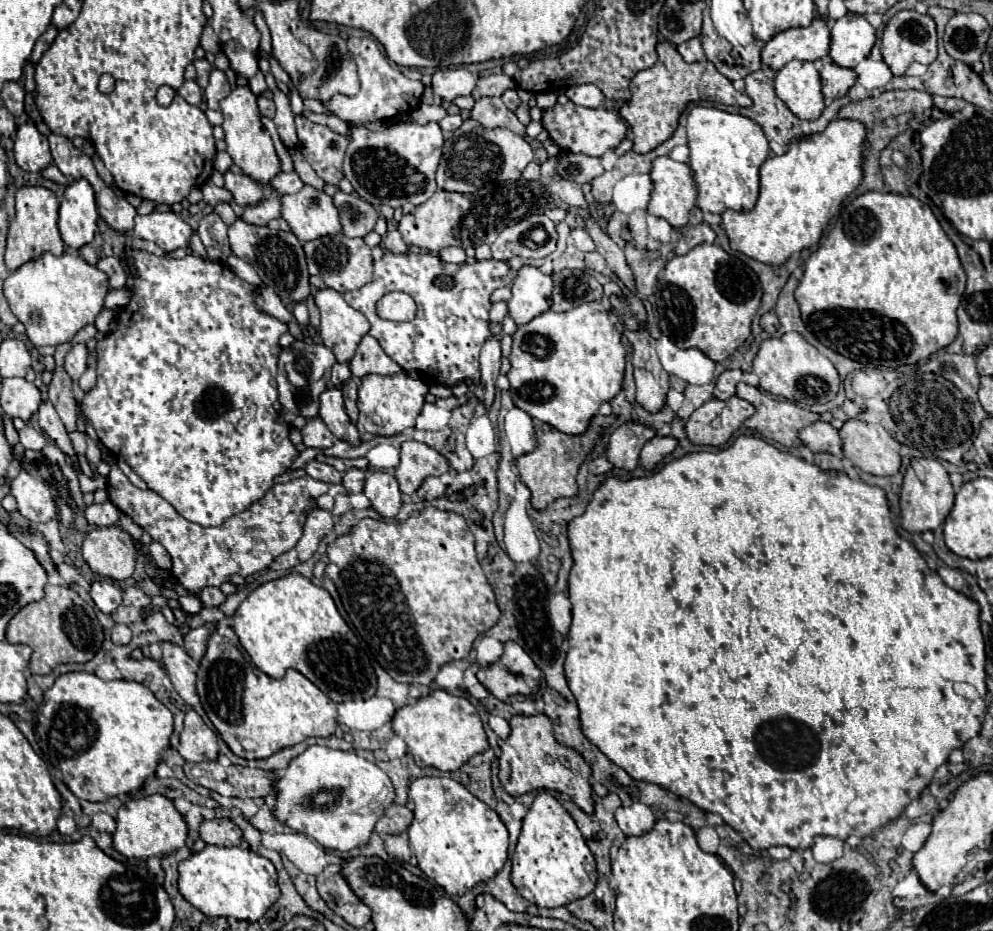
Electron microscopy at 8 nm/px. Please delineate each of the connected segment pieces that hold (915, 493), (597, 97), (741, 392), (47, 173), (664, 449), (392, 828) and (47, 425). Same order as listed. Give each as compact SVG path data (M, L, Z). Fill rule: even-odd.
M912 459L910 467L906 469L904 475L904 485L900 493L900 525L910 531L910 533L924 533L924 531L934 531L936 527L942 525L946 515L950 513L954 505L954 489L948 479L946 469L940 465L938 459Z
M592 83L568 87L566 89L566 97L570 101L574 101L576 105L582 105L582 107L600 107L604 103L602 91L596 85L592 85Z
M740 383L738 385L738 391L736 391L738 397L750 401L754 407L756 407L756 413L744 421L744 427L750 427L750 429L756 429L758 433L762 433L766 439L772 439L772 441L778 441L786 447L800 447L802 441L798 437L798 431L814 421L820 419L820 413L814 413L814 411L808 411L796 403L771 395L770 393L758 388L752 387L752 385L746 385L746 383Z
M50 163L50 165L42 171L42 175L44 175L46 179L54 181L54 183L62 183L62 185L68 185L68 183L70 183L70 179L68 179L66 175L62 175L62 173L60 173L60 169L58 169L54 163Z
M656 435L654 439L650 439L650 441L642 447L640 463L642 463L646 469L652 469L652 467L654 467L656 463L660 463L668 453L672 453L676 445L678 445L678 441L676 441L674 437Z
M390 805L386 813L378 819L376 831L388 833L388 835L400 835L404 833L412 823L412 811L406 805Z
M48 399L42 401L42 405L40 405L40 409L38 409L38 421L40 421L40 427L44 429L44 433L56 441L58 449L60 449L62 453L68 453L68 455L74 459L74 463L78 465L76 453L74 453L72 443L70 443L70 437L68 437L68 433L66 433L66 429L64 429L64 423L60 421L54 405L52 405Z

